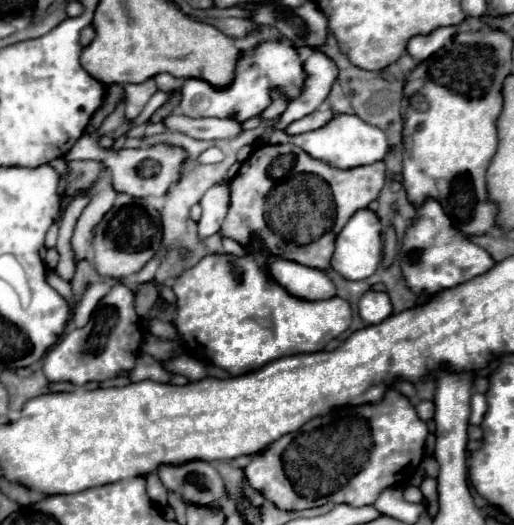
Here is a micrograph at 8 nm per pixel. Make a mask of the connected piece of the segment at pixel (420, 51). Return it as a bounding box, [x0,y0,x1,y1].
[408,27,458,61]

